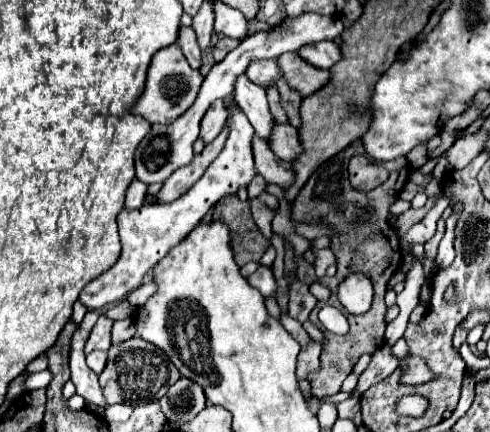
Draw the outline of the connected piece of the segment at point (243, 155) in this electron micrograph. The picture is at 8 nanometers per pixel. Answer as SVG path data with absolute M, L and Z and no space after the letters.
M232 95L224 97L224 105L228 111L228 139L222 149L222 153L210 163L206 173L202 175L200 181L196 181L188 193L184 193L180 199L164 205L142 205L140 209L122 209L118 215L118 233L120 233L120 243L122 243L122 253L114 267L108 273L102 273L96 281L88 283L82 293L80 301L84 303L86 309L100 309L108 303L124 299L132 289L136 289L142 283L142 277L160 261L172 247L178 245L208 213L208 209L220 201L222 197L236 193L238 187L246 187L248 181L256 175L254 161L252 161L252 135L254 129L248 125L248 119L244 113L232 105Z

